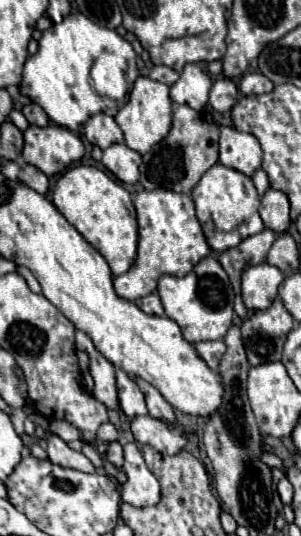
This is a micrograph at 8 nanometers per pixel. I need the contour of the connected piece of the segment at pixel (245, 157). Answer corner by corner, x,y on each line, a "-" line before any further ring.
221,126
219,162
251,178
263,162
263,150
259,146
259,140
253,134
235,130
233,126

